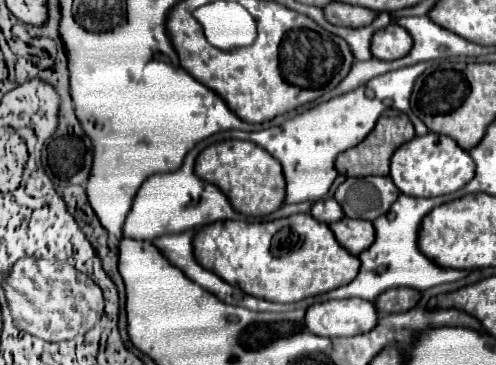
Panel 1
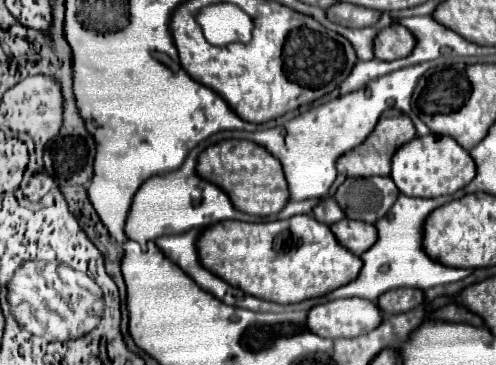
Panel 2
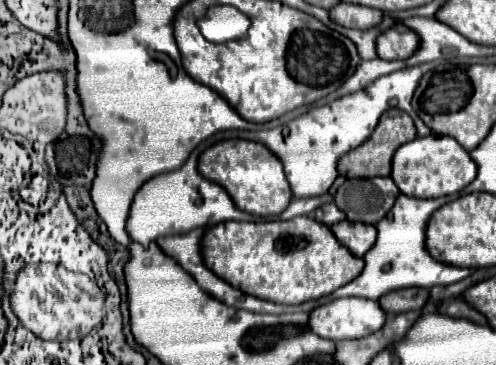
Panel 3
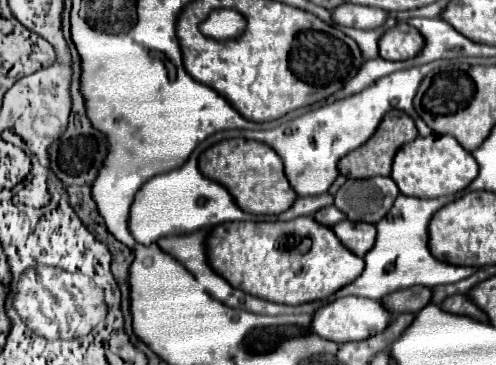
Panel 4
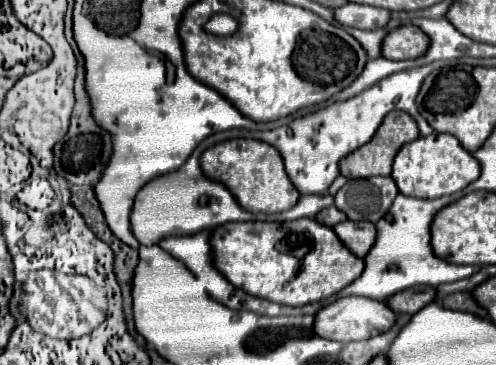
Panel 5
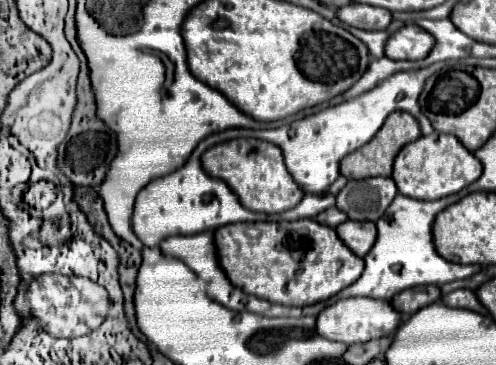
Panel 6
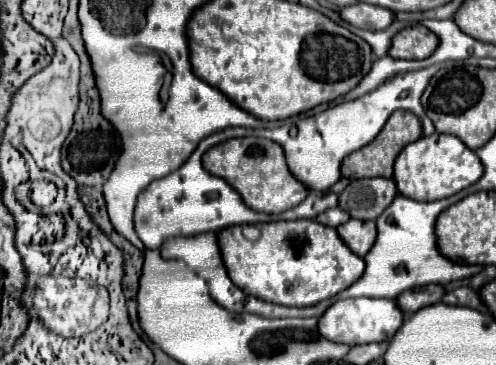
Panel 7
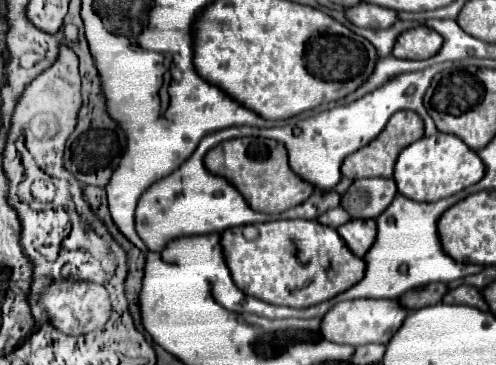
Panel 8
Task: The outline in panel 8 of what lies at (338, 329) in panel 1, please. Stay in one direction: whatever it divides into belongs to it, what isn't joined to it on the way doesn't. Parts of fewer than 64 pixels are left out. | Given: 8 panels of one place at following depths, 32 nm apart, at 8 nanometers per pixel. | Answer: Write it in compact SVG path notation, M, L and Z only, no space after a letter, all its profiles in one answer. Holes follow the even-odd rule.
M346 300L330 308L322 318L322 336L336 344L364 346L364 344L388 344L396 330L402 326L408 310L398 300Z

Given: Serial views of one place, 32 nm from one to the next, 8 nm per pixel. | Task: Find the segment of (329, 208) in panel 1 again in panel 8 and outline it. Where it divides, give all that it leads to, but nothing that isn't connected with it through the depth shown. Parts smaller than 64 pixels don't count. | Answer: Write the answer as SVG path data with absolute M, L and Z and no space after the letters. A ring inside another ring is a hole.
M332 208L332 210L328 210L328 212L324 212L320 218L318 218L318 222L320 224L326 224L326 226L330 226L330 228L338 228L338 226L342 226L342 224L346 224L350 220L350 216L348 216L348 212L344 212L344 208Z

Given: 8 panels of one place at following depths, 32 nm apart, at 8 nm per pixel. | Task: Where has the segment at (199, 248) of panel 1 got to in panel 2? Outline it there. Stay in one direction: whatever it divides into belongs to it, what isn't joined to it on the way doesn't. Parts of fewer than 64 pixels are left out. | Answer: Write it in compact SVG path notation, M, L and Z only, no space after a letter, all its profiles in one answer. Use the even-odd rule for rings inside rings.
M308 214L256 224L240 220L218 222L200 234L198 254L204 268L234 288L278 304L320 298L352 282L362 268L362 260L340 246L326 224Z

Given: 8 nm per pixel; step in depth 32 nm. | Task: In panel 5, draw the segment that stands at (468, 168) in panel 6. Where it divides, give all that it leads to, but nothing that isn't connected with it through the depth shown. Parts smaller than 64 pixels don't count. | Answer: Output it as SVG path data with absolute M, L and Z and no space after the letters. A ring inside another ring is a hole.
M432 132L430 136L420 136L414 142L404 144L398 156L394 158L392 170L392 178L396 180L396 186L402 194L430 200L458 192L466 188L470 182L474 182L478 176L480 176L478 160L466 148L462 148L462 144L454 136L438 132Z

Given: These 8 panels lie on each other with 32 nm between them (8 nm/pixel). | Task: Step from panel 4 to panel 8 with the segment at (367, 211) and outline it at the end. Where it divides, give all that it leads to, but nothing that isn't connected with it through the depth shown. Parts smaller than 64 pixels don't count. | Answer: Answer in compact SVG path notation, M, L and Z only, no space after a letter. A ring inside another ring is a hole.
M392 178L356 180L342 196L340 206L352 218L378 218L398 194Z

